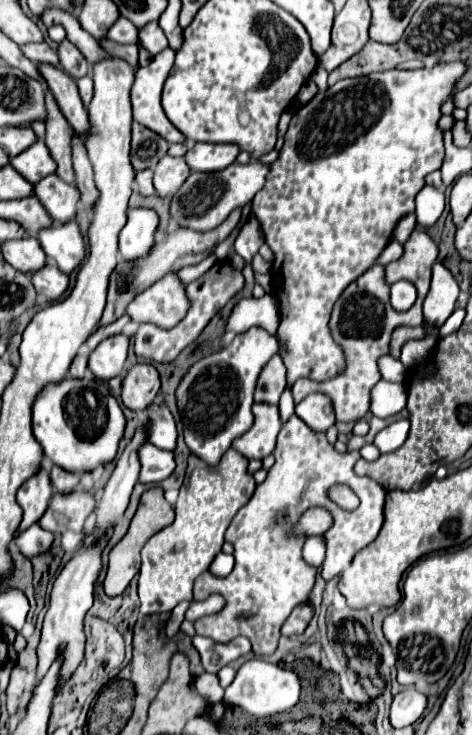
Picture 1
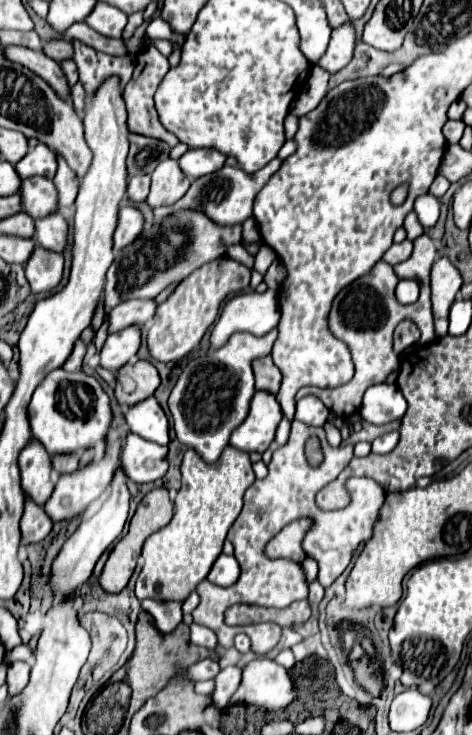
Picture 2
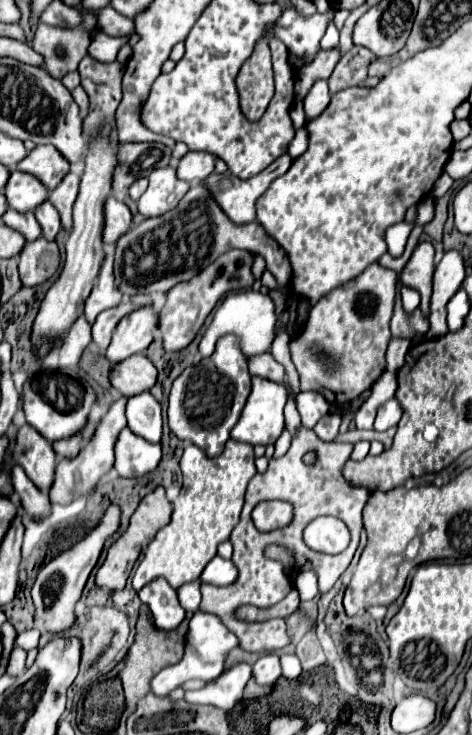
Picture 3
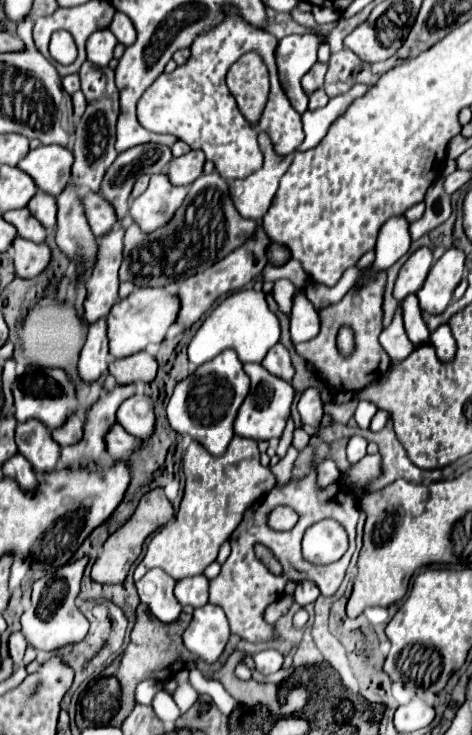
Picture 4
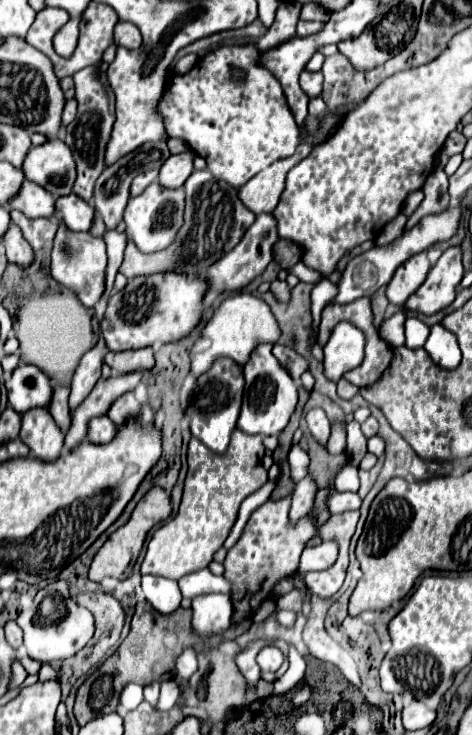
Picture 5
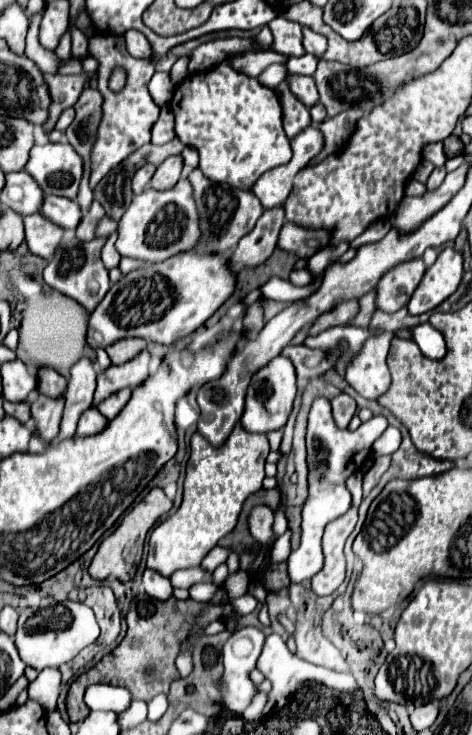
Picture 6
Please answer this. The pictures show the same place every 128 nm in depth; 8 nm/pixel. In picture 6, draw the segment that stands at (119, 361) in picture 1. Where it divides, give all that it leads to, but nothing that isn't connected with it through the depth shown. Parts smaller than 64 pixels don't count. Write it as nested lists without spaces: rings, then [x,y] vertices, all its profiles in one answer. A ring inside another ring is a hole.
[[[190,250],[160,264],[144,264],[122,276],[94,308],[86,342],[92,348],[106,348],[120,338],[136,336],[150,342],[172,344],[202,326],[224,300],[232,296],[236,280],[228,256],[212,256],[212,252]]]

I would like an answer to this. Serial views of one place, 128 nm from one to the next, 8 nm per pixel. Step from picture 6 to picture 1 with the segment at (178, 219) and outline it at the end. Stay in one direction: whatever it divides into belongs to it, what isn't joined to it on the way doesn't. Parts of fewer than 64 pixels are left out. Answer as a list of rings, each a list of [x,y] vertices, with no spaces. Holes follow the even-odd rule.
[[[164,156],[154,168],[154,190],[160,198],[174,196],[188,176],[190,168],[184,162],[184,158]]]

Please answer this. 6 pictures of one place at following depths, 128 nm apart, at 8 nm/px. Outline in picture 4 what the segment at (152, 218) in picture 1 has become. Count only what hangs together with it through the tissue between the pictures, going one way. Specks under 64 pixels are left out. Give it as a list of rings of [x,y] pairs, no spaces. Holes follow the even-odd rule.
[[[88,192],[88,194],[80,196],[80,200],[82,200],[82,206],[84,206],[84,214],[88,218],[90,230],[94,232],[96,238],[106,234],[118,222],[114,208],[100,194]]]

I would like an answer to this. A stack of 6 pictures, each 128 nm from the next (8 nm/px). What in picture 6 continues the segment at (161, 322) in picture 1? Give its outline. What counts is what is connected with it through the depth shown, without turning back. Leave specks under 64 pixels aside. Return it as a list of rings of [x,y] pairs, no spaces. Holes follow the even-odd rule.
[[[82,358],[72,366],[72,376],[66,388],[66,406],[60,420],[60,434],[56,442],[72,438],[76,434],[76,422],[84,410],[92,406],[92,396],[96,390],[96,370],[94,362]]]

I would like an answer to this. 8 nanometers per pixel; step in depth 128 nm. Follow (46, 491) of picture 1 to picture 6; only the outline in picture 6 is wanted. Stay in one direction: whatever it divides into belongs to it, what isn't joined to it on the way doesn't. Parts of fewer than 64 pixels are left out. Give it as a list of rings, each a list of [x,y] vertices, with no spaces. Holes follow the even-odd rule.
[[[40,394],[32,402],[32,424],[46,444],[52,444],[54,438],[58,436],[62,408],[64,408],[64,396],[60,396],[60,400],[52,400],[50,396]]]

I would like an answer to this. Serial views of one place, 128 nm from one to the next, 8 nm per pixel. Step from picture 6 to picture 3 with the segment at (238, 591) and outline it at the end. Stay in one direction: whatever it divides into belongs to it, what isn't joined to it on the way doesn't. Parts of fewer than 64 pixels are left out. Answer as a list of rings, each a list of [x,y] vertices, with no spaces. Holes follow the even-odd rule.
[[[194,580],[194,582],[188,582],[188,584],[182,584],[176,592],[178,592],[178,600],[182,604],[184,610],[192,610],[196,612],[200,608],[200,580]]]

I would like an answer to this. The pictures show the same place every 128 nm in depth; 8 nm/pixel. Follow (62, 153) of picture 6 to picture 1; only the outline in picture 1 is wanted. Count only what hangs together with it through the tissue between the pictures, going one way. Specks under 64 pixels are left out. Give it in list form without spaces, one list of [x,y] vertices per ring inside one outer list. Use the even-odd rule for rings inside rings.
[[[42,140],[34,142],[28,150],[18,154],[10,162],[30,184],[36,184],[38,180],[46,178],[48,174],[56,172],[56,162],[52,160],[46,144]]]

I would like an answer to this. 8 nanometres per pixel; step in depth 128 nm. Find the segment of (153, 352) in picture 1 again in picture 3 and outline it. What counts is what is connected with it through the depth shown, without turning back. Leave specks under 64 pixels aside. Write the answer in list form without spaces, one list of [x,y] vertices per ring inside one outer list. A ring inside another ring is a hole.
[[[232,250],[232,252],[226,252],[224,256],[220,256],[220,260],[214,260],[208,268],[204,268],[192,280],[180,282],[172,290],[168,290],[166,304],[158,312],[160,314],[160,332],[162,332],[162,338],[164,338],[164,350],[176,352],[176,350],[186,348],[194,340],[198,330],[202,328],[206,316],[212,312],[216,302],[226,292],[232,292],[232,290],[238,288],[236,282],[244,282],[244,290],[252,288],[252,284],[254,284],[254,276],[252,276],[252,270],[250,270],[252,262],[254,262],[252,252]]]

